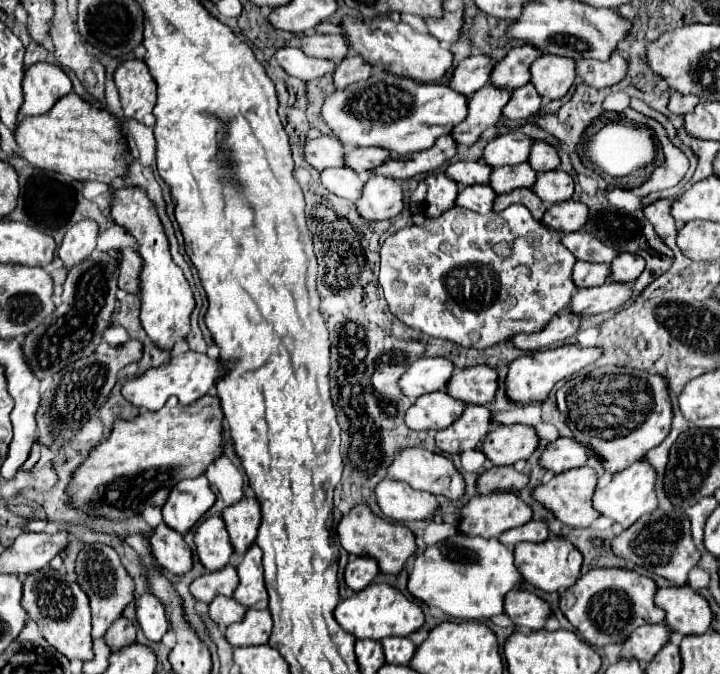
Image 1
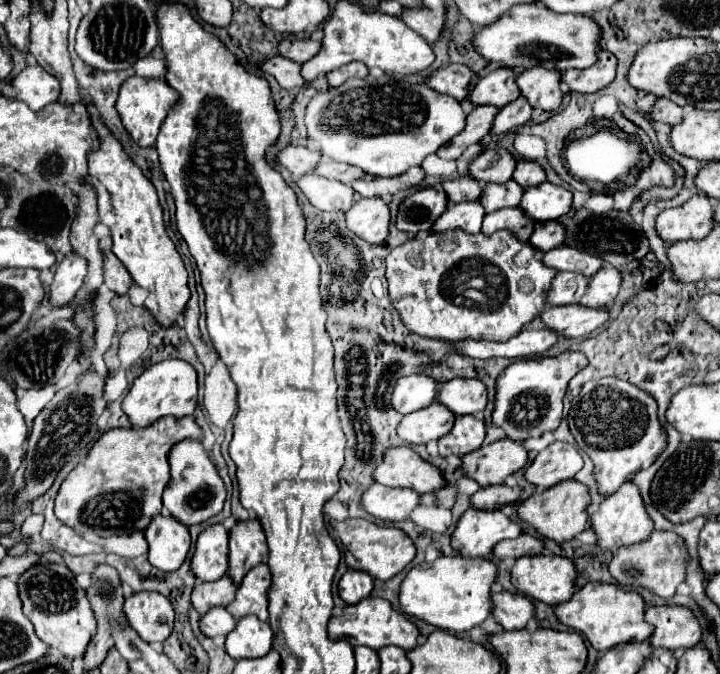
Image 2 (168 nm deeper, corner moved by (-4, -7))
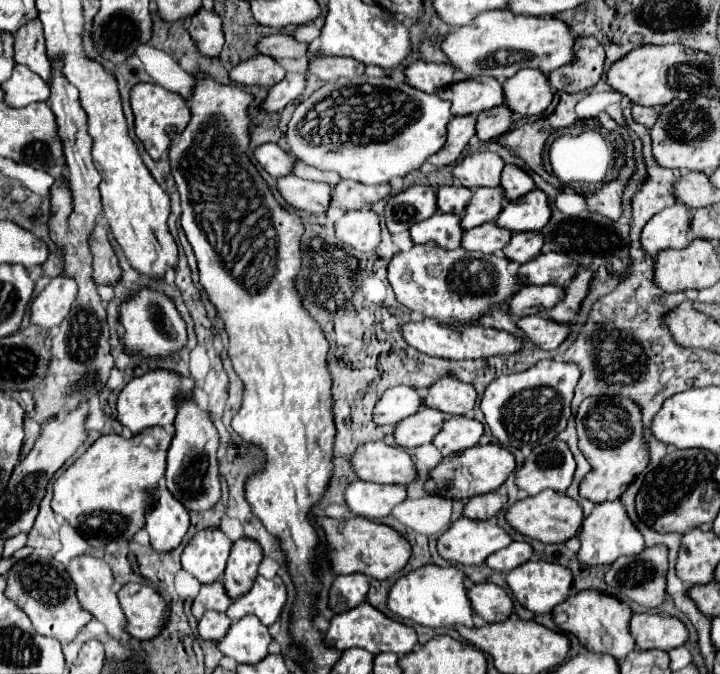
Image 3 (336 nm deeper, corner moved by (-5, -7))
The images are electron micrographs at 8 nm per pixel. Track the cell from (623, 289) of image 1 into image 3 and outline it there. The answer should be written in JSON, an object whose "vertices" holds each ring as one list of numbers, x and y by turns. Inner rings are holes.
{"vertices":[[541,314,519,318,517,326,525,332,525,336,531,342,535,342,543,350,555,350,571,334,571,324,567,324,567,322,555,324]]}

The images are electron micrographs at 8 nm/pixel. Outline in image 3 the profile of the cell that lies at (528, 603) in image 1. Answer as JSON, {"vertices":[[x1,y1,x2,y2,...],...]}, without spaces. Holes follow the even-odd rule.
{"vertices":[[475,584,469,588,469,598,473,610,489,624,503,622,513,616,513,600,497,584]]}

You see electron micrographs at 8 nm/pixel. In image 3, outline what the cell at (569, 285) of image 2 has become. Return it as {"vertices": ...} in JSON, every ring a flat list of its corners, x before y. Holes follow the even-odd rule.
{"vertices":[[525,286,517,296,509,300,509,308,515,316,529,316,529,314,541,314,547,308,559,304,563,300,563,286]]}

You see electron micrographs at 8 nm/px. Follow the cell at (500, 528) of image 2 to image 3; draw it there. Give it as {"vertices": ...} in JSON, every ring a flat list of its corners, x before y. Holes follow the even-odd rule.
{"vertices":[[461,516,439,536,437,550,445,560,459,564,483,564,489,554,511,544,511,536,493,520,479,522]]}

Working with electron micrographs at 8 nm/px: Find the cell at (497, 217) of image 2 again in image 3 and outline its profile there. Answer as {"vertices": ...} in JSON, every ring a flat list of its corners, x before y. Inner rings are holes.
{"vertices":[[487,222,479,228,467,230,463,234,461,246,467,250,479,250,485,254,499,254,511,242,511,232,499,228,495,222]]}

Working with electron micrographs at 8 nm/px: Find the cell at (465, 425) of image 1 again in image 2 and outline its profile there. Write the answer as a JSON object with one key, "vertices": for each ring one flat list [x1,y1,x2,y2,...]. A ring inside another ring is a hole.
{"vertices":[[482,414,456,416,454,428,446,436,438,438,440,454,460,458,466,452,480,448,484,436,486,436,486,430,484,430,484,416]]}

